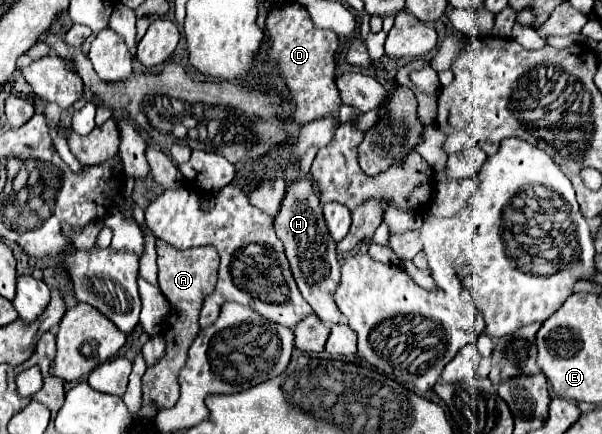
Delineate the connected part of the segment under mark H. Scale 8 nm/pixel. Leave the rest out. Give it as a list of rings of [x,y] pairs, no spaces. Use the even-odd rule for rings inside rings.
[[[301,178],[287,188],[283,206],[281,206],[279,214],[275,216],[275,232],[281,238],[281,242],[285,244],[285,256],[291,264],[293,278],[295,278],[305,302],[323,320],[323,324],[327,324],[327,326],[337,324],[341,318],[341,312],[333,302],[333,292],[339,284],[341,266],[337,262],[335,242],[325,226],[319,196],[315,194],[311,178]]]

